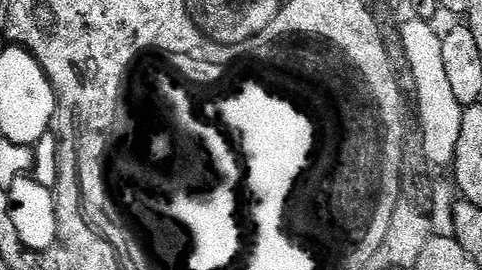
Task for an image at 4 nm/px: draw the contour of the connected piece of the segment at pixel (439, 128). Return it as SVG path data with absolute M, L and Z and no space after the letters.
M412 17L409 18L409 20L408 24L405 22L403 26L401 26L400 32L402 33L402 45L406 45L406 57L410 57L410 69L414 69L414 81L418 81L418 101L420 102L420 110L418 112L418 120L420 119L420 124L418 124L418 130L420 135L424 138L424 158L428 160L433 168L447 168L452 160L456 158L456 146L458 145L458 137L460 136L460 113L462 108L458 101L454 101L454 92L450 90L450 80L446 78L446 68L442 62L441 32L439 30L436 32L435 29L431 27L431 22L429 22L428 19L417 19Z

